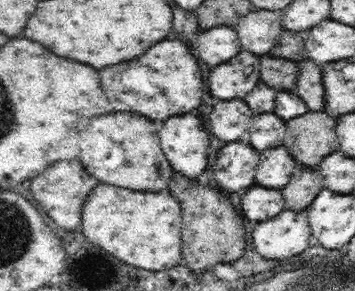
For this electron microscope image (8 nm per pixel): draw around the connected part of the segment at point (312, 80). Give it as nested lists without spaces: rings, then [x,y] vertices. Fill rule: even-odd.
[[[307,58],[299,64],[297,94],[305,101],[311,111],[324,111],[325,90],[322,67]]]

